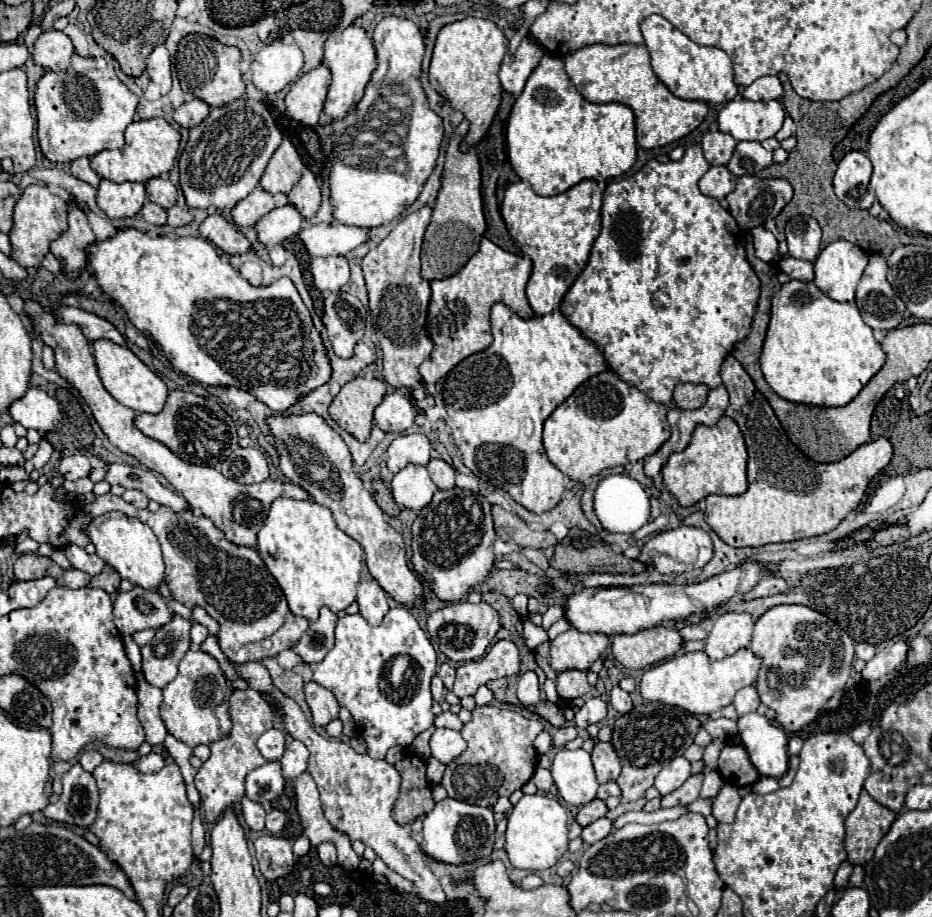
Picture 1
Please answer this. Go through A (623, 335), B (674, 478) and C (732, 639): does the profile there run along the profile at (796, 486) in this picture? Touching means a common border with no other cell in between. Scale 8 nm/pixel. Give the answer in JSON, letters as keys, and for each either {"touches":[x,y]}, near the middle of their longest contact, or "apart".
{"A":{"touches":[720,369]},"B":{"touches":[746,463]},"C":"apart"}

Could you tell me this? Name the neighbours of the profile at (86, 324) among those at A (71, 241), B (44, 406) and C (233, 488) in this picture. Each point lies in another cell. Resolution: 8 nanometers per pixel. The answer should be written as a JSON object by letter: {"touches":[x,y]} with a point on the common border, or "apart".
{"A":"apart","B":"apart","C":{"touches":[71,322]}}

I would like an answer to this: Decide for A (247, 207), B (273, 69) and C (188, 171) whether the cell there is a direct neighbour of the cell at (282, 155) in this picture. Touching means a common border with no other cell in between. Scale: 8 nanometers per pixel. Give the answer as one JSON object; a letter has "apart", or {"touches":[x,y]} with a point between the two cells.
{"A":{"touches":[265,190]},"B":"apart","C":{"touches":[269,160]}}

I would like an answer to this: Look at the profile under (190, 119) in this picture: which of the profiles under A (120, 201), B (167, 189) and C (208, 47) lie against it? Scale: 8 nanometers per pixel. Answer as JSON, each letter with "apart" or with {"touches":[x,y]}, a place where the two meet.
{"A":"apart","B":"apart","C":{"touches":[201,100]}}

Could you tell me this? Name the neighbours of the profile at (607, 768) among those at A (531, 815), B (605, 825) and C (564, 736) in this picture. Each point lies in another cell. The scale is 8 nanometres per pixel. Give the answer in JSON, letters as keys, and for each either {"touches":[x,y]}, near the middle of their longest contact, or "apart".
{"A":"apart","B":"apart","C":"apart"}

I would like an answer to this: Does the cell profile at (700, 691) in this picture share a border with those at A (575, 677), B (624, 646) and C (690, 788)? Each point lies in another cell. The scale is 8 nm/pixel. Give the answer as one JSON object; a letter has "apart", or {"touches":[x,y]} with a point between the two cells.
{"A":"apart","B":{"touches":[662,660]},"C":"apart"}

